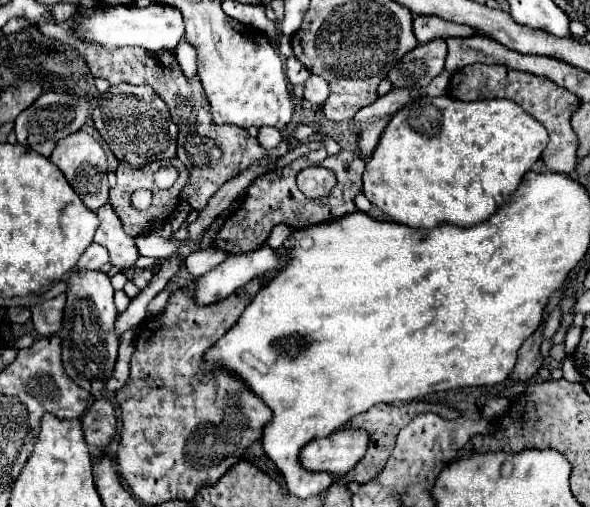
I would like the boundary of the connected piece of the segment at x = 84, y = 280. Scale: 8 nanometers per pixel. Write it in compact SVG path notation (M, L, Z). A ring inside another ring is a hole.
M82 271L68 277L68 301L64 309L60 339L62 339L62 363L66 375L80 387L98 395L110 379L116 359L120 335L116 333L118 309L114 307L114 289L110 277L102 271Z

